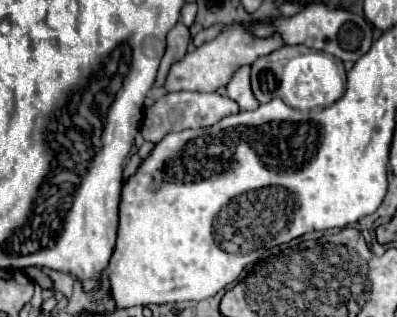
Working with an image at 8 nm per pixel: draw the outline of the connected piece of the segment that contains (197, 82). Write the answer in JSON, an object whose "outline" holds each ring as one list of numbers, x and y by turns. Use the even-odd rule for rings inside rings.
{"outline":[[239,23,229,25,219,37,215,37,209,43,203,43,201,47,189,51,181,61,173,63,169,69,169,75,165,79,165,91,215,91,221,85,227,85,233,71,241,65,251,65,255,59,269,55,271,51,279,49,283,41,275,35,269,39,257,39,249,35]]}

